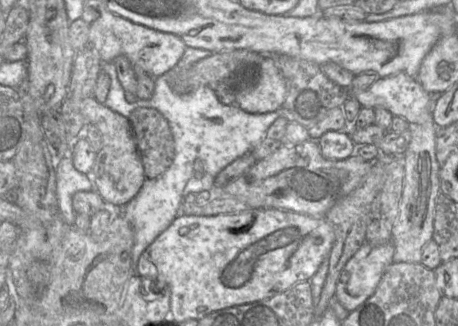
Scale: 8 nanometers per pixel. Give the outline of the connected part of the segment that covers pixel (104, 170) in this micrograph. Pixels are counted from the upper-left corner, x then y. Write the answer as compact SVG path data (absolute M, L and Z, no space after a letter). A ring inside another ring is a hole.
M93 96L84 99L80 109L87 124L95 125L102 136L102 148L96 154L90 172L94 190L109 207L124 207L138 194L146 180L131 123L128 118L99 103Z

